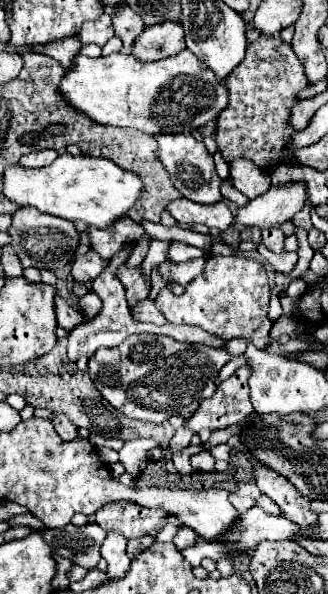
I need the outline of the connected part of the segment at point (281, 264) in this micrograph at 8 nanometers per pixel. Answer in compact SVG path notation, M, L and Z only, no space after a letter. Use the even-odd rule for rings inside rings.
M262 243L258 245L257 251L271 263L271 267L279 273L289 273L297 265L297 252L283 252L279 257L269 251Z

